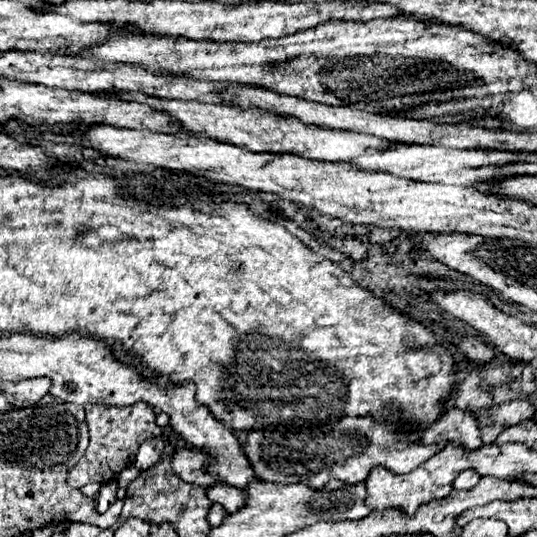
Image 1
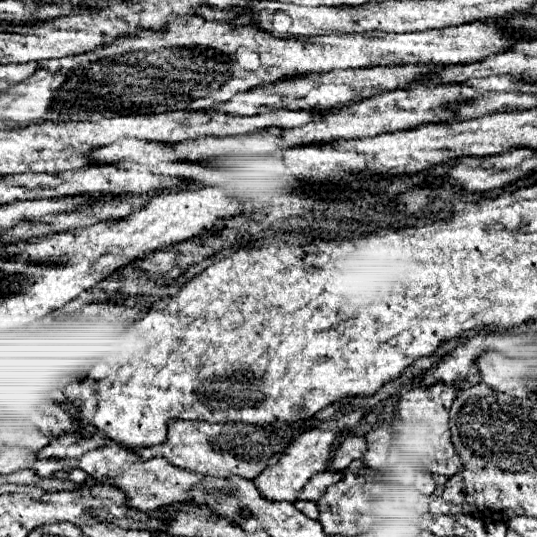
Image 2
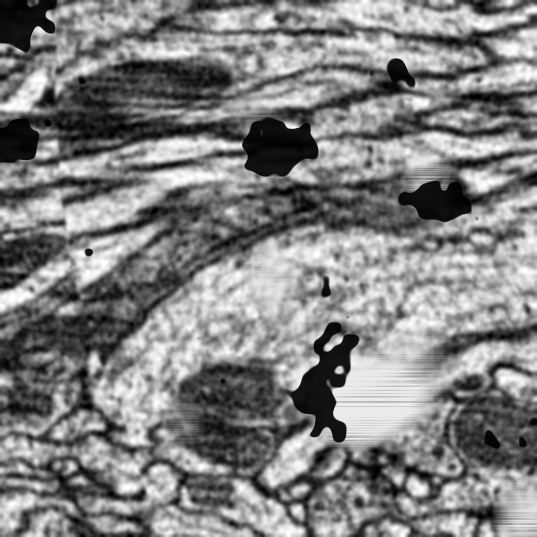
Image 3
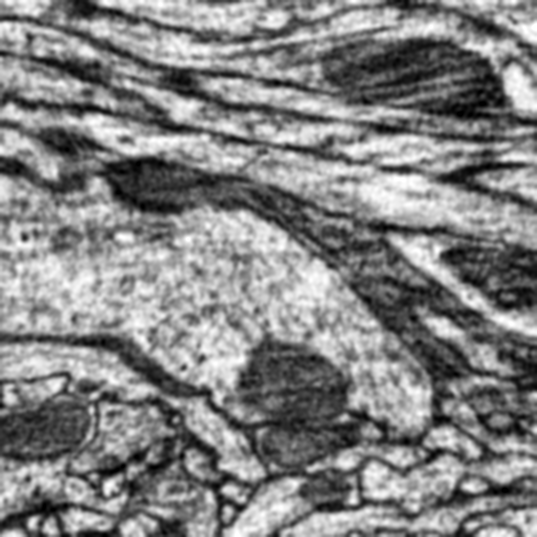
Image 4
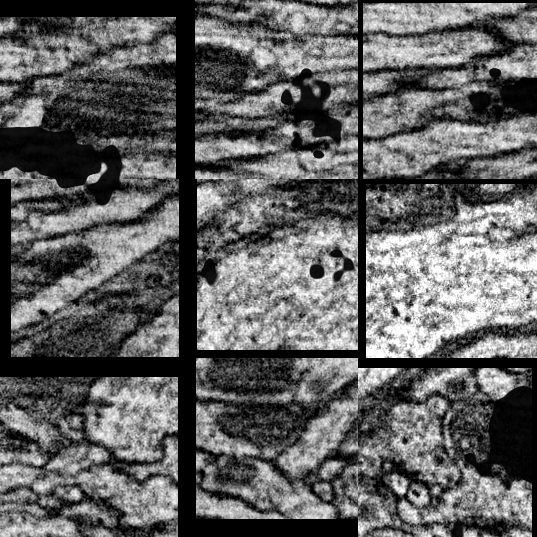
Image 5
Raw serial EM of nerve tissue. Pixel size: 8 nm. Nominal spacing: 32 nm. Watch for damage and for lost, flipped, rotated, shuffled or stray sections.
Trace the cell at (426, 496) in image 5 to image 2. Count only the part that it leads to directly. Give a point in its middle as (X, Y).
(424, 484)

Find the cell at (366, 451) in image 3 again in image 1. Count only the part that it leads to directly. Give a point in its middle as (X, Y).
(115, 437)

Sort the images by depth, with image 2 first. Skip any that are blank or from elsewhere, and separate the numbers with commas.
2, 5, 3, 4, 1

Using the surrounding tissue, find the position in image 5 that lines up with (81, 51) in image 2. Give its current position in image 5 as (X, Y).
(78, 68)

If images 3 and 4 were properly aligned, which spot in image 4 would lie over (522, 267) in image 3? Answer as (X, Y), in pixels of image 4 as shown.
(34, 275)

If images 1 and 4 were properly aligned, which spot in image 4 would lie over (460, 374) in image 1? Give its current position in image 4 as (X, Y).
(434, 386)

